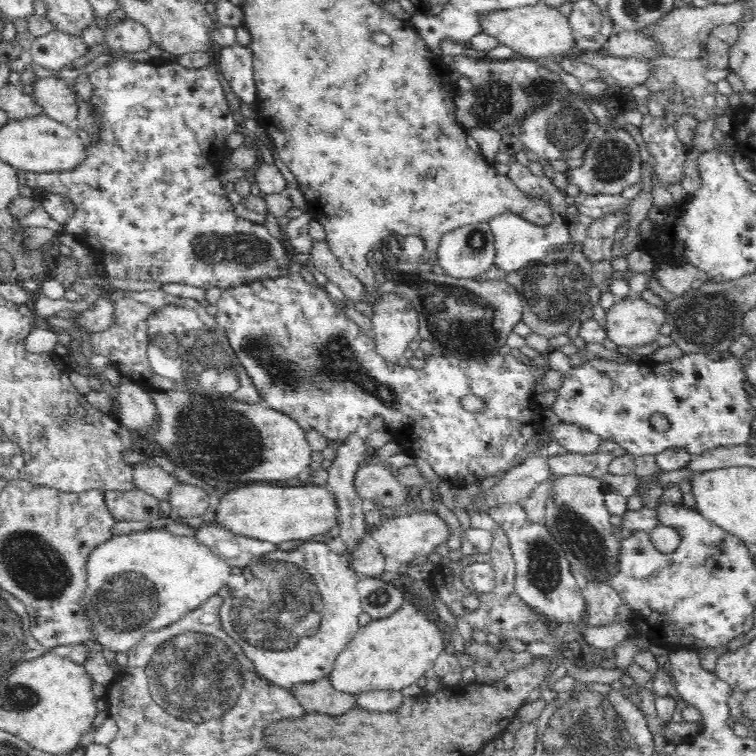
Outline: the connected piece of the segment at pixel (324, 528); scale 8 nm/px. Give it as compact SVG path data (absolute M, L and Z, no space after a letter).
M292 482L288 486L254 484L232 490L215 508L215 520L224 527L256 540L280 544L288 540L327 538L330 528L339 522L336 493L315 483Z

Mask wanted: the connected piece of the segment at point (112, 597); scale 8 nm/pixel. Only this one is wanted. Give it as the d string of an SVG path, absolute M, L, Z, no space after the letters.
M149 528L112 537L92 550L87 569L88 590L84 592L83 603L94 623L95 641L102 649L125 654L140 643L147 633L170 626L196 610L208 598L216 596L224 586L228 586L228 578L232 576L232 566L207 546L190 536L174 535L164 528Z

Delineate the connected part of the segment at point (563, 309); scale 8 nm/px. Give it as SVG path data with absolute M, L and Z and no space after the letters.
M575 242L566 249L548 252L543 260L511 272L504 279L514 286L524 300L522 322L532 333L549 339L566 333L576 321L581 320L582 311L590 302L588 290L591 288L591 270L592 264L584 255L583 244Z

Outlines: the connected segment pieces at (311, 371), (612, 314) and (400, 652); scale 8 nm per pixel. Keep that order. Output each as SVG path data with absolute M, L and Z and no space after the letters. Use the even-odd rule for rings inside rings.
M285 273L276 278L268 278L263 282L254 282L248 285L240 285L237 287L230 287L222 289L221 296L216 302L218 313L215 315L217 326L222 326L226 336L236 353L236 358L240 362L240 366L244 368L244 372L248 374L249 379L259 393L260 404L268 408L272 408L292 420L296 421L305 431L316 429L321 432L327 439L342 442L349 434L352 434L362 425L369 425L372 420L381 420L383 424L387 424L389 434L395 437L395 440L410 449L410 456L415 459L421 458L426 460L434 470L435 474L449 482L455 489L462 488L467 484L480 484L482 480L496 476L502 478L505 472L510 470L510 466L522 464L529 456L526 444L537 433L537 424L539 417L534 415L534 412L528 408L530 406L530 399L532 397L532 390L536 380L536 368L538 365L526 365L516 359L511 353L502 354L497 353L485 361L464 359L452 354L444 354L438 352L438 346L434 349L432 355L429 357L423 368L413 369L409 366L392 366L382 358L377 351L374 344L374 339L370 338L368 334L362 332L362 328L347 318L345 312L340 310L338 306L334 305L333 298L330 297L324 287L312 282L306 282L302 277L302 273ZM474 394L480 396L486 402L486 410L484 412L468 412L461 405L461 398L463 396Z
M640 297L617 300L606 311L607 345L630 352L636 347L650 344L667 328L664 310Z
M404 601L395 613L383 619L372 619L367 625L357 630L347 648L338 654L329 678L336 690L354 695L370 692L370 690L401 691L425 676L427 670L433 668L435 661L444 653L444 648L446 648L444 636L434 621L430 621L426 610L418 604Z

